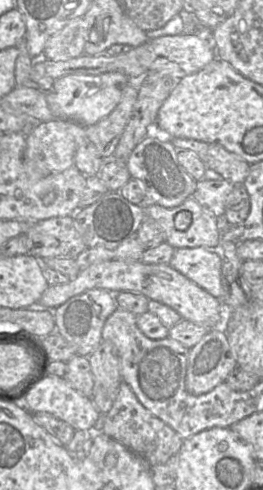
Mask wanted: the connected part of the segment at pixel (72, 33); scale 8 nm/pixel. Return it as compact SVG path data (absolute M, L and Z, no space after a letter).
M84 17L70 20L59 32L45 43L43 58L62 61L84 54L86 22Z

